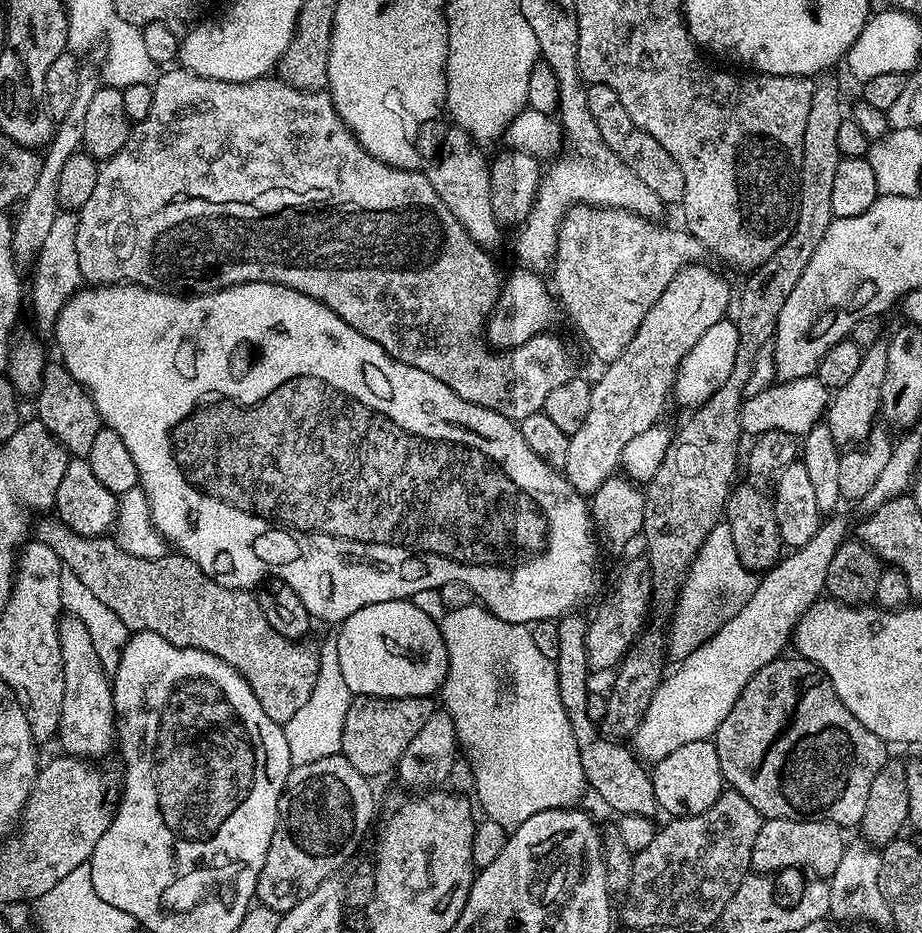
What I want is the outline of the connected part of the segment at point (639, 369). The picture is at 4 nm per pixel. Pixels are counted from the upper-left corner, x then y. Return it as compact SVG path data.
M697 262L682 269L662 290L658 302L650 306L646 318L642 318L642 326L630 338L630 346L618 354L618 358L607 361L604 373L592 384L590 394L590 410L586 413L586 422L578 430L574 430L569 435L569 450L566 455L566 462L562 469L562 474L581 494L591 494L606 482L606 478L614 475L620 468L620 458L622 450L626 450L626 442L637 435L642 434L642 430L650 430L661 419L664 412L664 403L670 400L670 393L673 391L676 381L676 370L679 368L682 358L714 326L719 320L725 319L729 314L728 303L733 303L734 292L728 289L728 284L712 268L703 268L703 263Z

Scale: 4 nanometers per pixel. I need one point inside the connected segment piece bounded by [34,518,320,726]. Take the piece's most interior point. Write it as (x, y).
(172, 596)

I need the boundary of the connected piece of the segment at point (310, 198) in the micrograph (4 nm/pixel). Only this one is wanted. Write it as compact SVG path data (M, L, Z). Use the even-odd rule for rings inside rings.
M172 66L157 75L152 93L154 94L154 106L150 106L150 114L146 114L146 118L135 121L131 125L128 137L126 138L126 146L122 146L122 150L118 150L118 154L114 154L110 159L100 164L100 173L98 174L98 182L94 186L94 191L90 193L90 198L86 198L84 205L78 209L77 238L75 239L78 252L78 270L89 285L107 286L123 282L125 284L140 284L143 288L171 290L176 294L199 294L202 292L223 292L225 288L229 288L235 284L249 284L250 282L274 282L275 284L281 284L287 288L293 288L296 292L306 294L310 298L317 300L319 304L324 304L330 310L334 310L334 314L338 314L338 318L342 318L342 322L354 326L354 330L358 330L358 334L366 334L366 338L370 338L370 342L378 342L378 346L382 346L382 350L386 350L386 354L390 354L398 362L406 362L406 366L414 366L414 370L426 370L426 374L438 378L438 382L446 382L446 386L450 386L450 390L454 390L454 394L458 394L458 398L466 398L466 402L474 402L478 406L486 406L486 410L494 410L498 414L505 416L507 420L513 422L519 422L529 417L530 414L541 411L546 402L546 397L556 387L573 380L572 356L568 353L567 346L558 337L552 336L553 334L535 336L526 342L522 342L522 346L511 350L493 351L491 347L486 346L488 316L492 313L492 308L496 305L496 300L500 296L500 286L502 283L502 271L500 272L499 266L492 261L493 253L485 250L482 246L478 246L474 242L474 238L470 238L470 234L466 234L466 230L458 222L458 218L454 218L450 214L450 210L446 210L446 202L438 199L434 186L429 182L427 175L423 171L410 168L395 168L389 164L384 164L378 158L374 158L369 154L360 145L355 134L346 126L346 122L342 122L342 118L334 106L332 97L327 91L307 92L306 90L298 90L294 86L290 86L286 81L273 78L271 75L261 76L260 79L251 80L250 82L222 82L214 78L199 76L188 71L186 68Z

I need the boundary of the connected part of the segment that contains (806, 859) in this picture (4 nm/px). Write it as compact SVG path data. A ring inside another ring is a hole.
M765 819L758 838L754 838L751 871L756 874L773 874L783 868L809 868L816 878L831 878L842 862L846 847L845 833L840 825L828 820L769 820Z

